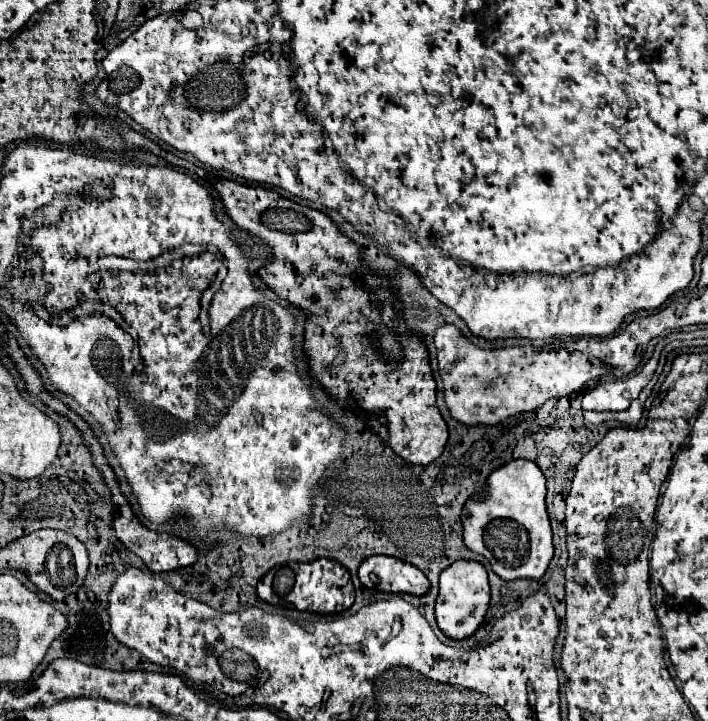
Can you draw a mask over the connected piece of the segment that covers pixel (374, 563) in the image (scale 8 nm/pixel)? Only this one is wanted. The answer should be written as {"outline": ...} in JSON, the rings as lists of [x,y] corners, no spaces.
{"outline":[[[380,554],[366,558],[358,568],[358,576],[364,586],[374,586],[370,574],[378,578],[376,588],[384,592],[404,592],[412,596],[422,596],[430,588],[428,578],[420,570],[412,568],[412,564],[406,564],[404,560],[396,560],[394,556]]]}

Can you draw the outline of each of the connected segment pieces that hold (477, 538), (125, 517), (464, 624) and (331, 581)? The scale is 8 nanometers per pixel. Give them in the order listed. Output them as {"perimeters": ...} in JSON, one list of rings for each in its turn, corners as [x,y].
{"perimeters":[[[[512,460],[486,478],[484,492],[472,496],[462,512],[464,544],[482,554],[502,580],[542,578],[552,554],[552,528],[544,506],[546,480],[532,460]]],[[[94,462],[102,474],[104,474],[104,480],[106,484],[110,486],[112,490],[112,504],[118,508],[118,514],[114,516],[114,530],[116,530],[116,536],[118,540],[122,540],[126,544],[128,550],[132,550],[134,554],[138,554],[144,564],[152,570],[152,572],[166,572],[166,570],[176,570],[176,568],[182,568],[182,566],[188,566],[188,564],[194,564],[198,560],[198,550],[194,544],[182,544],[180,536],[172,536],[172,534],[160,534],[160,532],[154,532],[154,530],[148,530],[146,526],[140,524],[140,520],[132,520],[132,506],[130,502],[126,500],[126,496],[120,492],[120,482],[112,470],[112,466],[108,462]]],[[[456,560],[456,564],[450,564],[444,572],[440,572],[440,592],[436,598],[436,622],[446,636],[454,640],[472,636],[484,620],[488,602],[490,602],[488,576],[486,576],[486,568],[480,562]]],[[[318,558],[312,562],[292,562],[290,568],[296,574],[296,584],[292,592],[288,594],[288,602],[292,602],[296,610],[332,614],[332,612],[342,612],[352,606],[354,586],[352,586],[348,570],[340,562],[330,560],[330,558]]]]}

